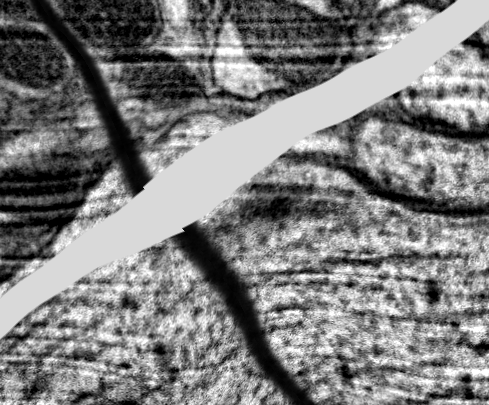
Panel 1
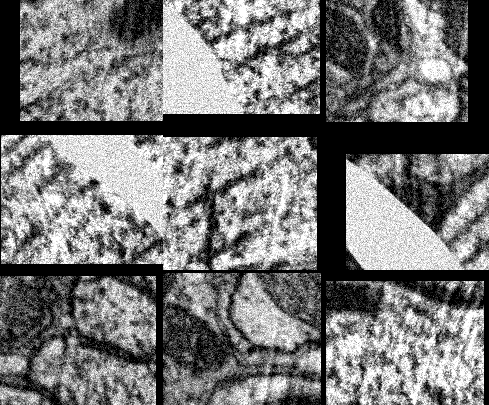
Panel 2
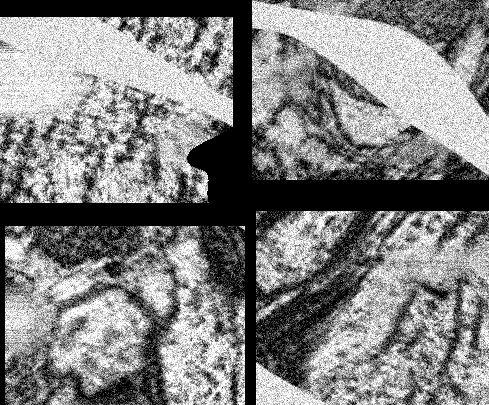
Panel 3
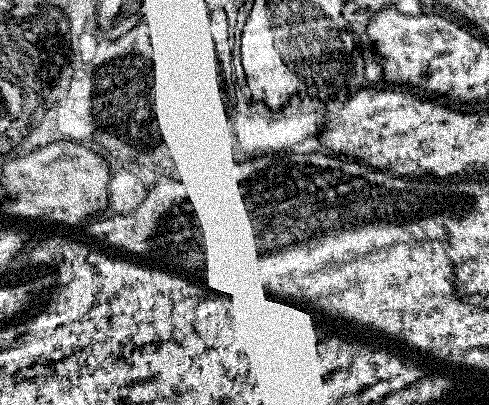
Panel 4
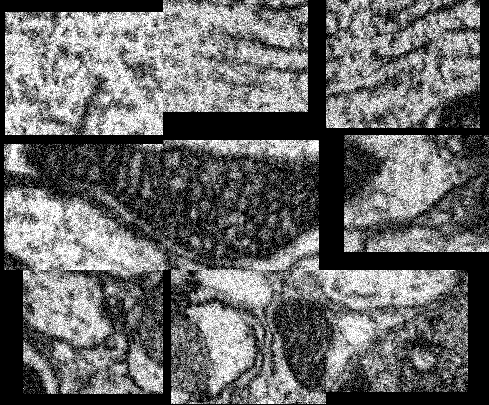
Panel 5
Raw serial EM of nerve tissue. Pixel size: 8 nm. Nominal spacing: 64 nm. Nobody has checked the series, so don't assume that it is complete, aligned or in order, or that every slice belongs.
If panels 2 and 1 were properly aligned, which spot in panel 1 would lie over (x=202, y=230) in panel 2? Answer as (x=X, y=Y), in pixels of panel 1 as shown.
(x=335, y=387)

